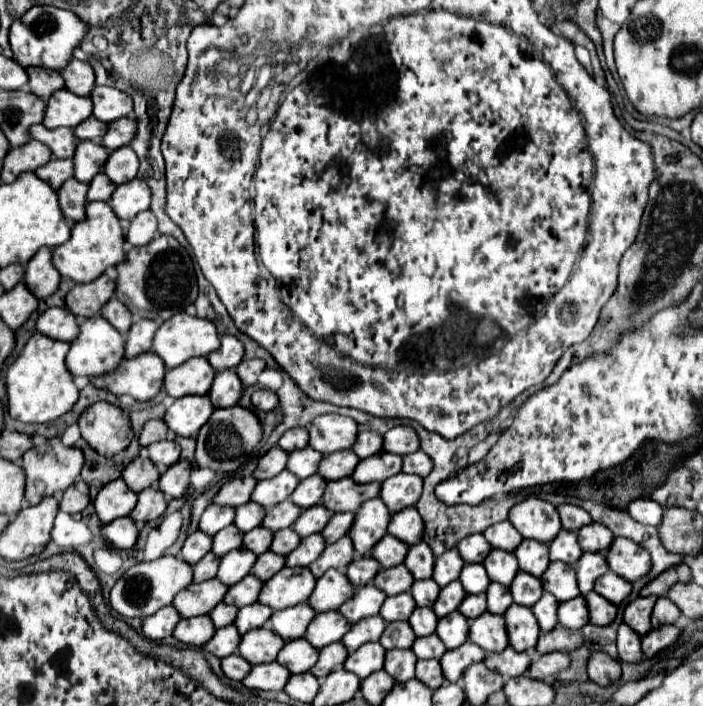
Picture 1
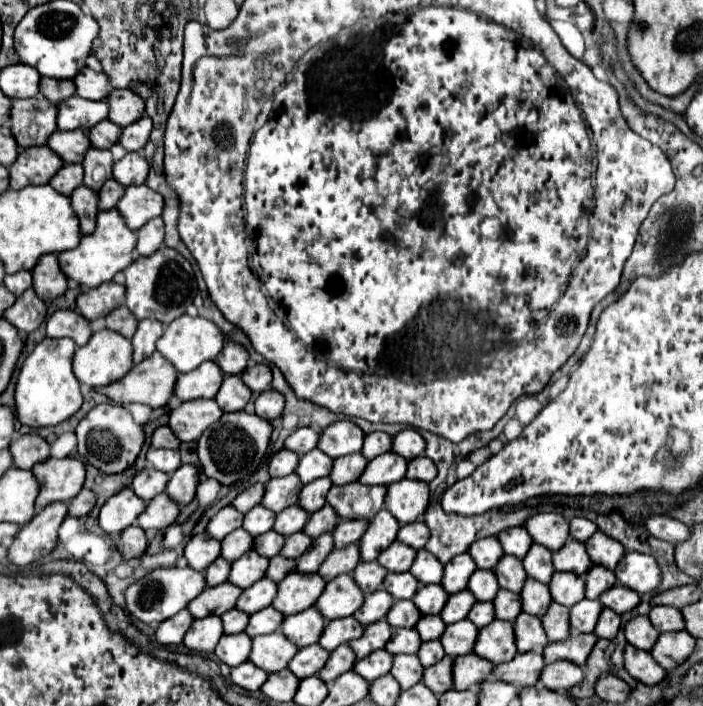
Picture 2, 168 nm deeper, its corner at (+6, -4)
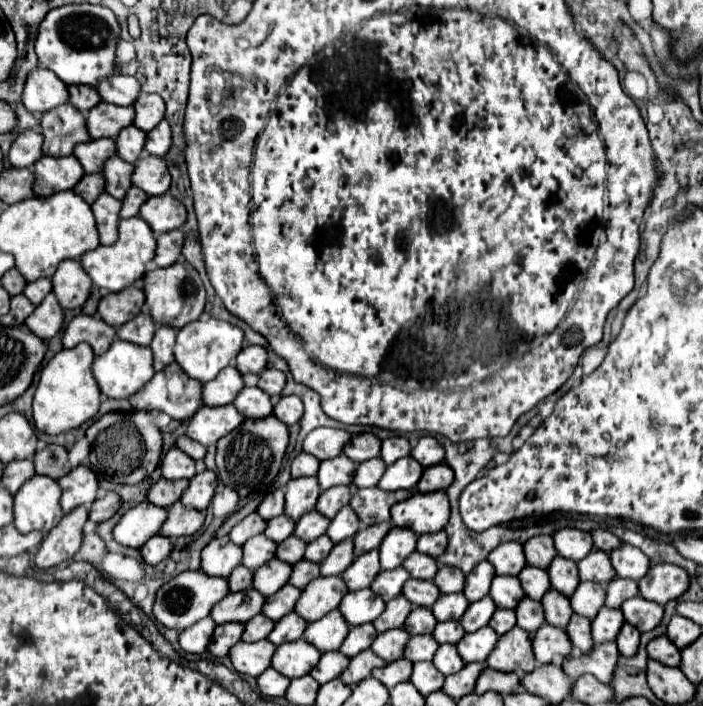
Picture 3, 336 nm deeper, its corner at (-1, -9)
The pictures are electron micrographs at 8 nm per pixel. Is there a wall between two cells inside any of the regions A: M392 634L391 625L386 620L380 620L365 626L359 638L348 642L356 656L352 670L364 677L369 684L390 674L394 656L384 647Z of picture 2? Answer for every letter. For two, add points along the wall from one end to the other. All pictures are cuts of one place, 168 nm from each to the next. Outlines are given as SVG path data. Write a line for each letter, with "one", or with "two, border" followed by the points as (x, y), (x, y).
A: two, border (383, 649), (377, 648), (367, 656), (356, 660)

